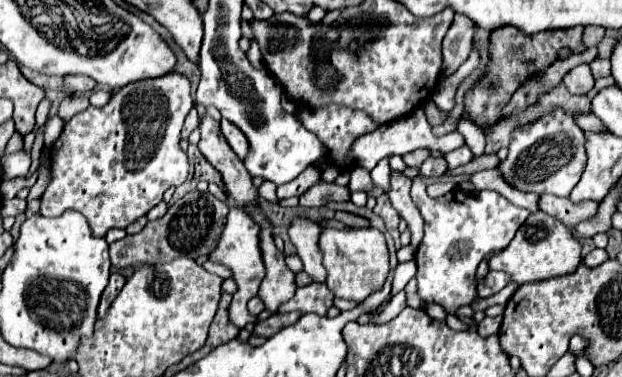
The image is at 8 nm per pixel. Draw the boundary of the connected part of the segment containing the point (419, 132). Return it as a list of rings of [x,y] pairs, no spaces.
[[[415,109],[413,113],[407,113],[405,117],[399,117],[397,121],[385,123],[381,127],[377,127],[373,133],[367,133],[365,137],[359,137],[353,143],[353,157],[357,157],[357,165],[365,167],[367,171],[371,171],[381,159],[389,157],[389,155],[405,155],[411,153],[415,149],[429,149],[429,151],[441,151],[443,155],[465,145],[463,135],[459,131],[453,131],[445,137],[435,137],[427,131],[427,117],[423,109]]]

